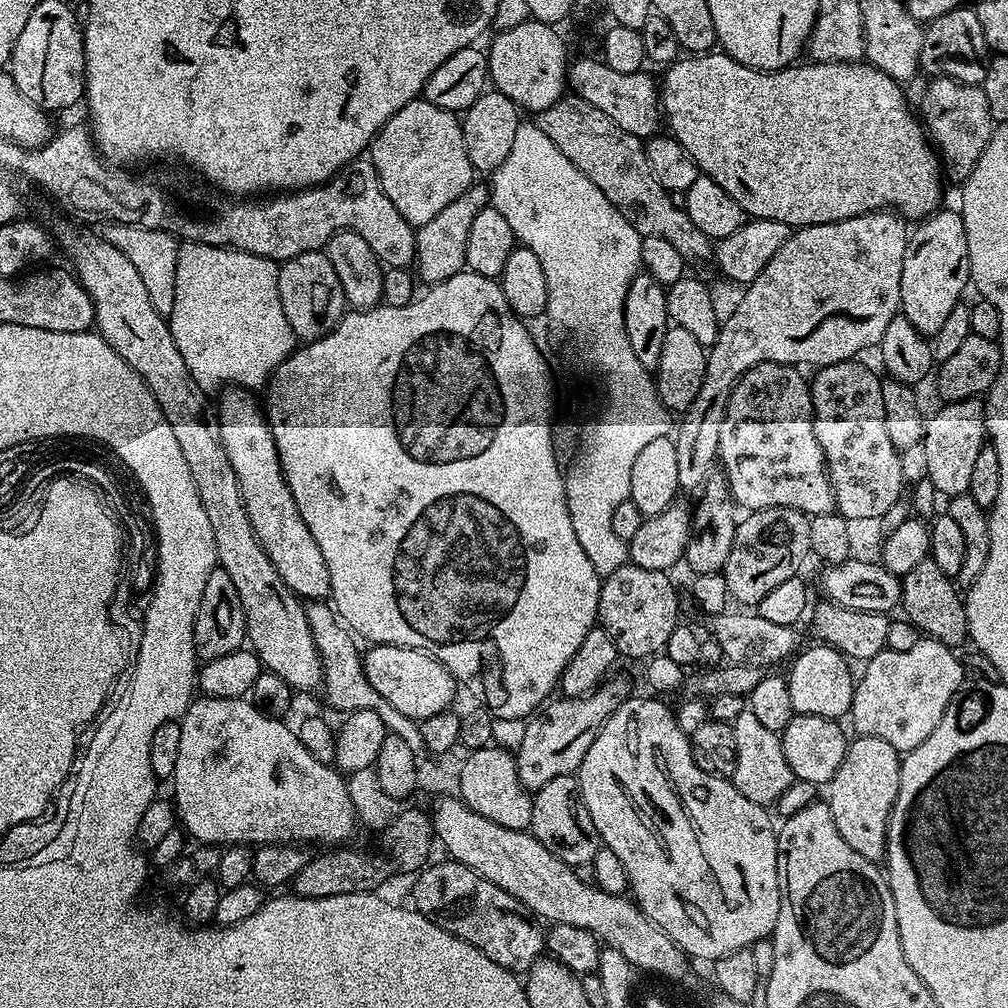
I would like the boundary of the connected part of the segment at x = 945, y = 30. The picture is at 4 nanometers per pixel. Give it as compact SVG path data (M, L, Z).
M975 7L955 8L938 18L927 21L923 29L920 68L929 77L945 76L963 84L983 85L990 59L986 34L982 34L982 22L978 22Z

